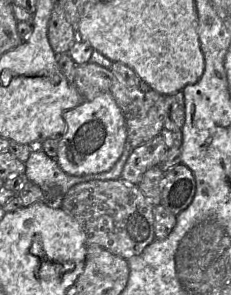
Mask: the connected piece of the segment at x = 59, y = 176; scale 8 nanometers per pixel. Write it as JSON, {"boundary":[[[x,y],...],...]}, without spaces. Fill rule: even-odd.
{"boundary":[[[126,142],[126,148],[114,166],[108,171],[83,176],[74,176],[64,172],[57,161],[49,157],[42,149],[31,151],[25,162],[27,179],[38,186],[46,194],[46,200],[52,206],[61,207],[61,200],[66,192],[74,185],[91,180],[118,180],[132,147]]]}

